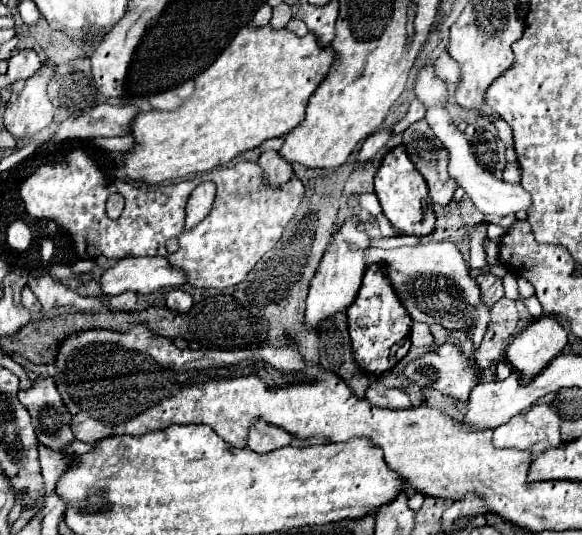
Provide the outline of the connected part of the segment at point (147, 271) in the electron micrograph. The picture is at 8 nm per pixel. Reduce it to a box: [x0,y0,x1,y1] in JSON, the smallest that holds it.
[101,257,187,295]

